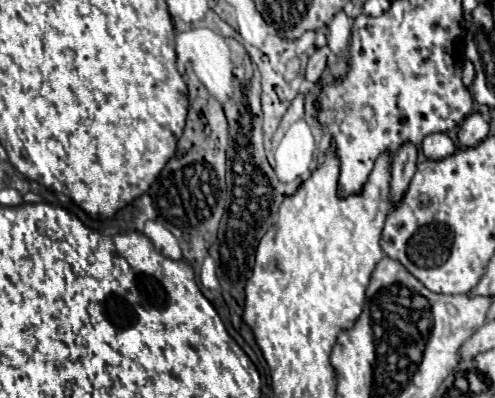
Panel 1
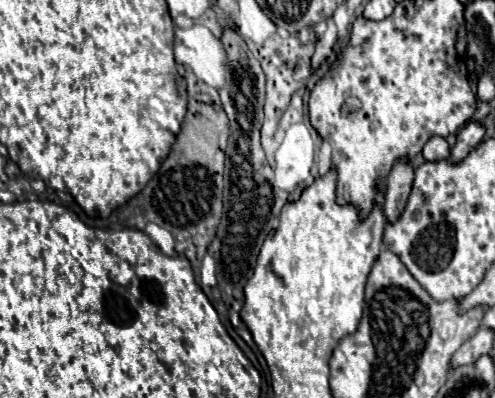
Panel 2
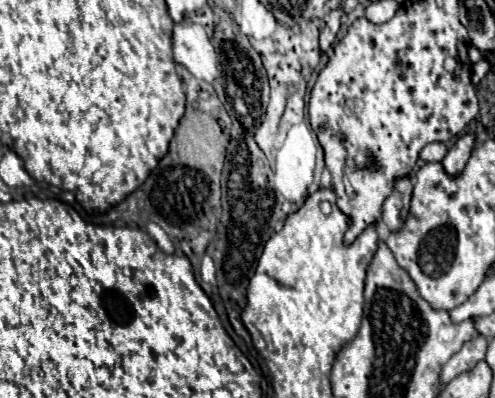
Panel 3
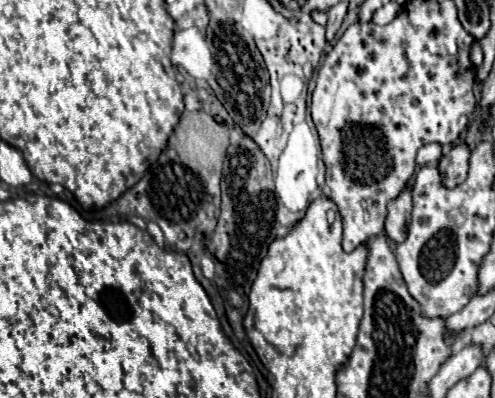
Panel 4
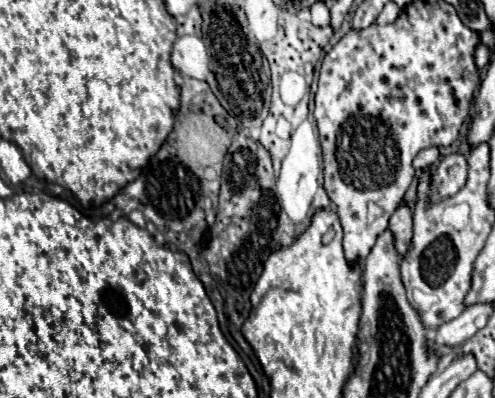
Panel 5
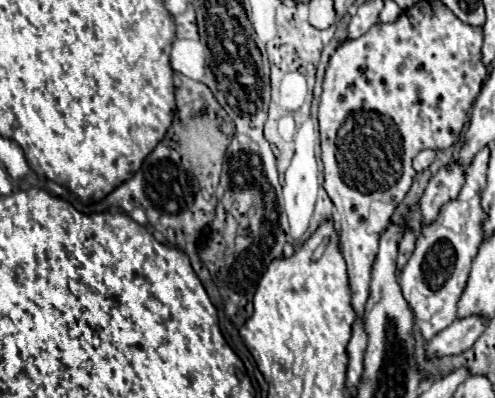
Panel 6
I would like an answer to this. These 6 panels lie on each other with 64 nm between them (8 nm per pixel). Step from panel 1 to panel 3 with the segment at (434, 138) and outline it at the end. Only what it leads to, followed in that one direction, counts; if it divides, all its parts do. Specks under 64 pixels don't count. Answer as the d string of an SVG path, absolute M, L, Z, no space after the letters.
M434 142L434 144L428 144L428 146L424 146L422 148L422 152L420 152L420 158L424 160L424 162L440 162L444 156L446 156L446 146L442 144L442 142Z

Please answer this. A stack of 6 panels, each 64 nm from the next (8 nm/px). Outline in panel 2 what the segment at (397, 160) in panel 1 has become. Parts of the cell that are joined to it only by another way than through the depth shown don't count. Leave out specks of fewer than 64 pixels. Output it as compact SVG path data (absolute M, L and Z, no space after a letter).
M398 160L386 178L386 194L384 194L382 212L388 224L400 218L400 212L404 210L404 204L408 202L408 192L412 192L412 172L414 168L408 162Z

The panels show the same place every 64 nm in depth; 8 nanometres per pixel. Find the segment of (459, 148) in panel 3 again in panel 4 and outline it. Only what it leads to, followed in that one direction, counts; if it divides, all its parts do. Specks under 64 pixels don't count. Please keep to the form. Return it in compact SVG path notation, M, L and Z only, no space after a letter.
M464 144L454 146L446 156L442 156L438 168L440 168L442 184L446 188L456 188L466 180L468 158L470 158L470 150Z

